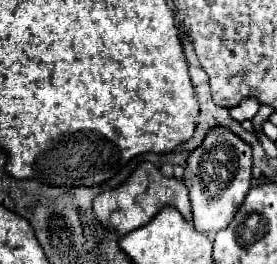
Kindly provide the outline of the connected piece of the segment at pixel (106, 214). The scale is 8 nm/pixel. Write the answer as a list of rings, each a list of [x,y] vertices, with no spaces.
[[[142,162],[136,169],[136,172],[124,182],[122,186],[114,190],[102,192],[94,200],[94,214],[100,226],[106,230],[116,230],[116,234],[124,236],[144,224],[148,224],[164,206],[174,206],[176,210],[182,212],[182,216],[190,222],[192,212],[190,212],[190,200],[188,200],[188,188],[184,186],[182,180],[174,177],[162,175],[159,168],[150,162]]]

